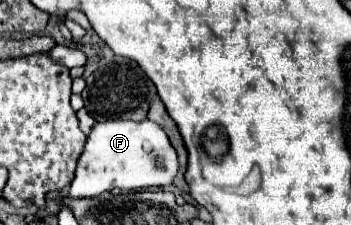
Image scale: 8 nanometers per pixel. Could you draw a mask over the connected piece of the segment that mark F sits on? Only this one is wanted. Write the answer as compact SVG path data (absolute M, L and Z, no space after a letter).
M109 120L95 124L87 136L85 150L77 162L75 178L69 186L69 198L93 198L107 190L143 190L171 186L179 170L177 154L169 146L167 134L161 126L143 120Z

